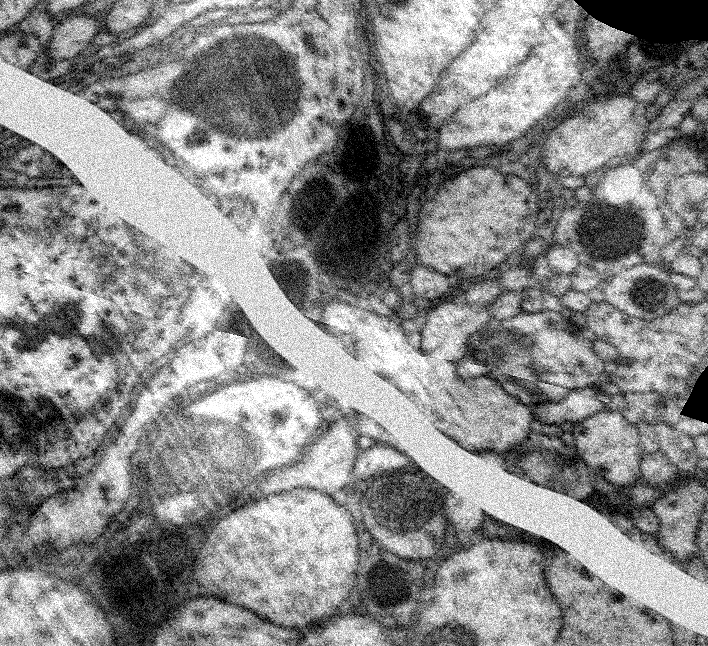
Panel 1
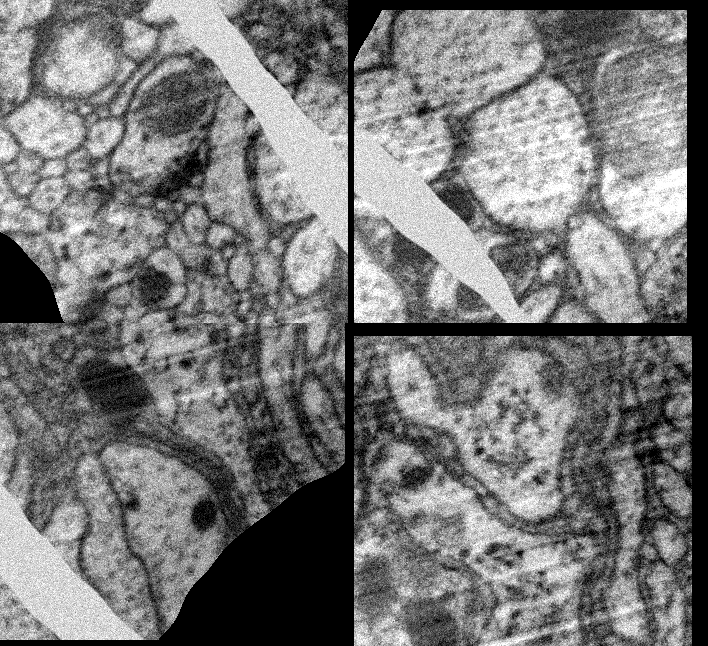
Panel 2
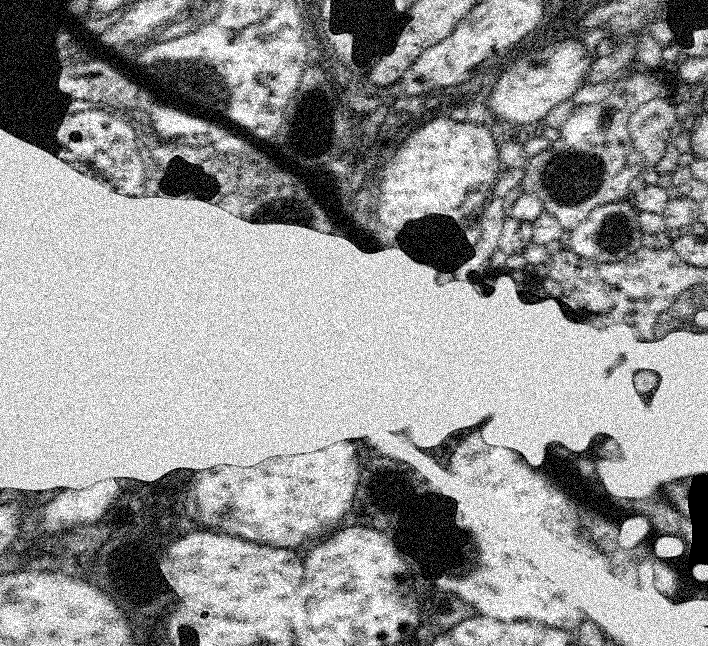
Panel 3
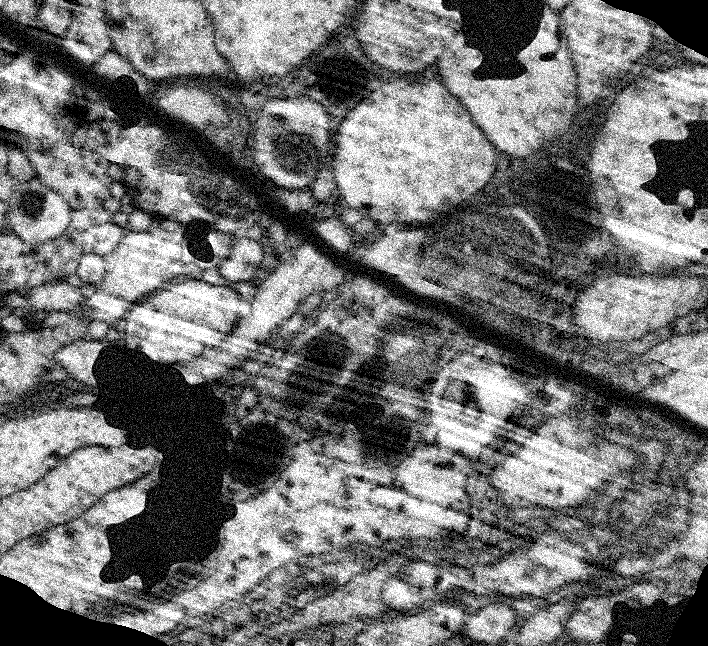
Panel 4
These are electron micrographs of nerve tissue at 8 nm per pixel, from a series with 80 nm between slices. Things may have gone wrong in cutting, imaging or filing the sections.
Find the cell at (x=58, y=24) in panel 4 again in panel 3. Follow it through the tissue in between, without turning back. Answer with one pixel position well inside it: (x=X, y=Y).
(x=662, y=519)

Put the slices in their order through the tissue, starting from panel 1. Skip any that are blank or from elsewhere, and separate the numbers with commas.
1, 3, 2, 4

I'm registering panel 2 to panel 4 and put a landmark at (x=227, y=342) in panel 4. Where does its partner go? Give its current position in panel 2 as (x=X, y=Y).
(x=0, y=399)

